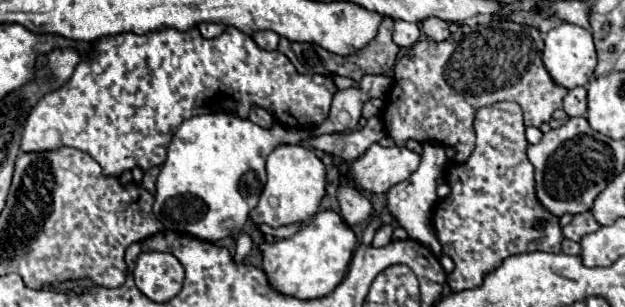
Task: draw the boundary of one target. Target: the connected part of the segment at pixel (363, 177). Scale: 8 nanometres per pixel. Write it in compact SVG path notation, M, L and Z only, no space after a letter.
M370 145L364 157L350 165L350 177L360 189L382 195L396 183L406 181L420 165L420 155L406 147Z

